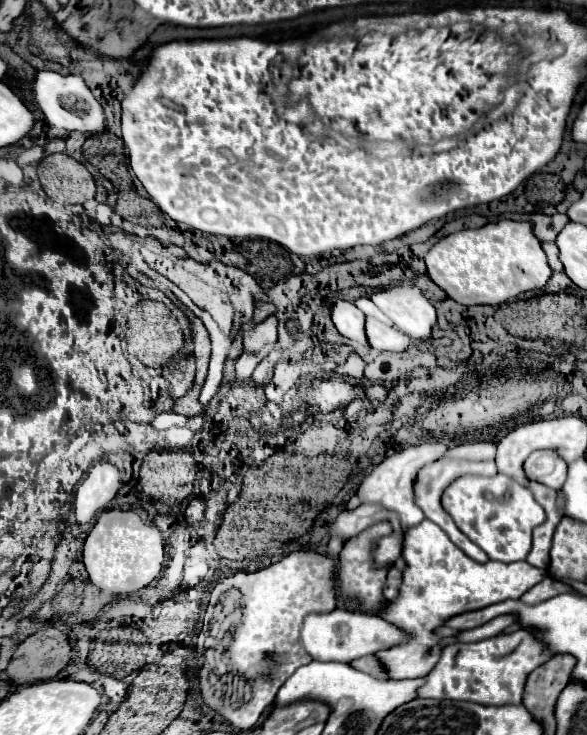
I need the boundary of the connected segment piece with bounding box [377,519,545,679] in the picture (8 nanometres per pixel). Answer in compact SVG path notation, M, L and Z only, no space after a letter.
M423 519L417 527L405 533L403 553L407 567L403 571L401 593L379 615L413 637L401 647L377 653L389 671L389 679L417 679L431 671L431 665L437 663L439 651L443 647L439 645L439 637L433 635L433 629L445 619L505 599L519 599L527 589L545 577L543 569L537 569L527 561L477 563L469 559L457 545L453 545L447 533L429 519Z

